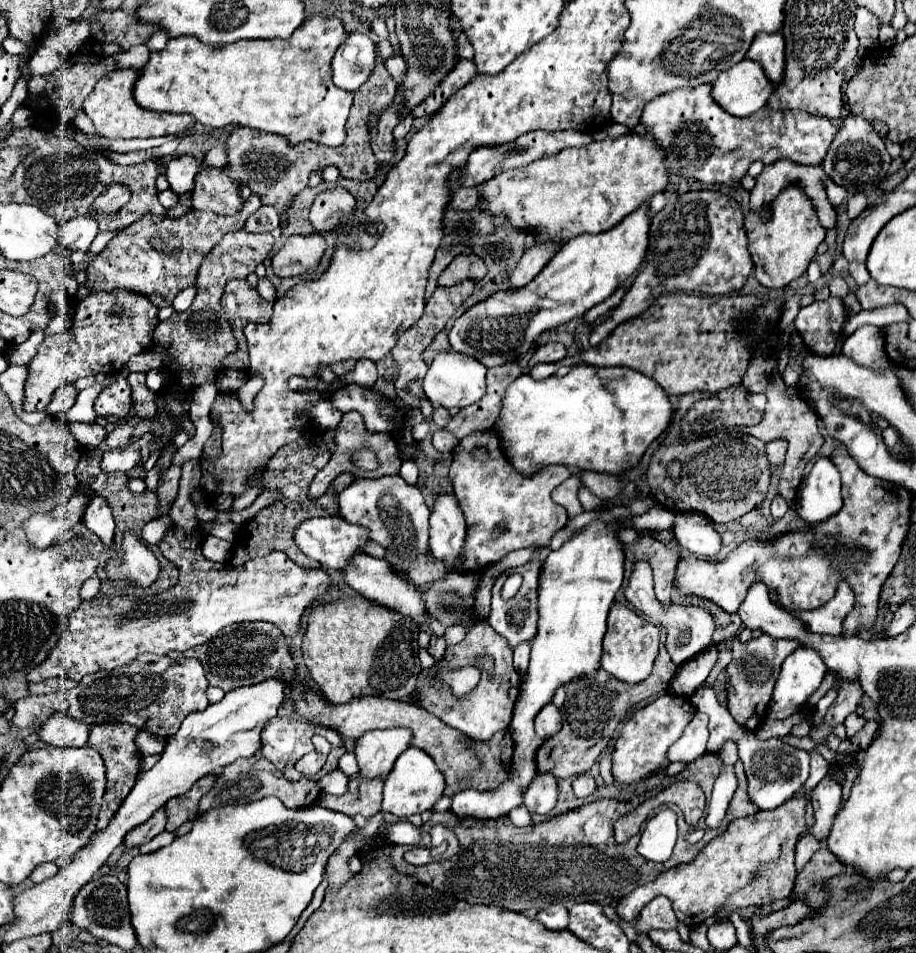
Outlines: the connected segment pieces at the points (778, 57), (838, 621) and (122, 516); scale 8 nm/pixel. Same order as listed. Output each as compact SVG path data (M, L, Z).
M758 33L750 45L750 51L746 55L752 61L758 61L768 75L768 81L778 87L784 77L784 37L782 33Z
M840 581L836 595L822 607L812 610L796 610L790 613L799 618L810 633L840 635L844 631L844 617L854 609L856 595L848 581Z
M88 451L82 459L80 459L80 469L82 469L82 481L86 481L98 495L106 497L106 501L110 503L110 507L114 509L114 521L116 521L116 529L128 529L128 525L140 525L140 531L144 527L144 523L148 523L150 519L156 519L158 517L158 495L152 493L152 491L144 491L140 495L134 495L130 489L128 489L128 479L124 473L106 473L100 469L98 465L98 473L96 473L96 459L100 461L100 455L94 453L94 451Z

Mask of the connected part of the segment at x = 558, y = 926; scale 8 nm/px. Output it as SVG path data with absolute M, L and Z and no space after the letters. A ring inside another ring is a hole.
M548 905L540 909L538 921L552 931L562 931L568 927L568 911L562 905Z

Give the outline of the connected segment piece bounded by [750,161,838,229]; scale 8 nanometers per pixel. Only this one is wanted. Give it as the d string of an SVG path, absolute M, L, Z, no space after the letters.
M776 161L776 165L766 165L764 171L762 171L762 173L758 175L758 179L756 179L756 187L750 191L750 209L752 209L754 213L760 213L760 217L762 217L764 221L768 221L768 219L770 219L768 209L770 209L770 203L776 199L776 195L778 195L782 189L786 189L788 185L798 185L798 187L814 201L822 227L826 227L826 229L836 229L838 215L836 215L834 207L830 205L830 201L828 201L828 197L826 197L826 191L824 191L824 187L822 187L822 183L820 183L822 175L824 175L824 169L822 169L820 165L792 165L792 161Z

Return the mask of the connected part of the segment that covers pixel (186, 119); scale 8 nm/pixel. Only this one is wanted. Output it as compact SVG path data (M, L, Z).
M116 69L104 75L96 85L94 91L84 101L86 115L94 121L94 127L100 135L110 139L148 139L148 137L162 137L162 135L180 135L186 133L196 125L192 115L176 115L176 113L156 113L142 109L132 97L132 85L138 81L140 71L136 69Z

